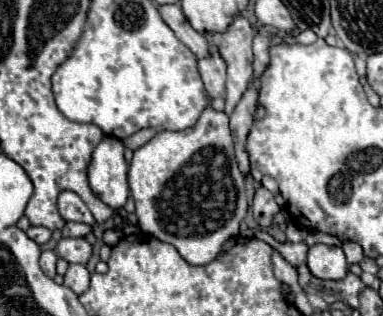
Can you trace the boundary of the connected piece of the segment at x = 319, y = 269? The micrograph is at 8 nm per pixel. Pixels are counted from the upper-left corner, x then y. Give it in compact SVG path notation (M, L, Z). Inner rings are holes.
M313 245L307 253L307 267L317 279L343 279L347 275L347 261L341 247Z

